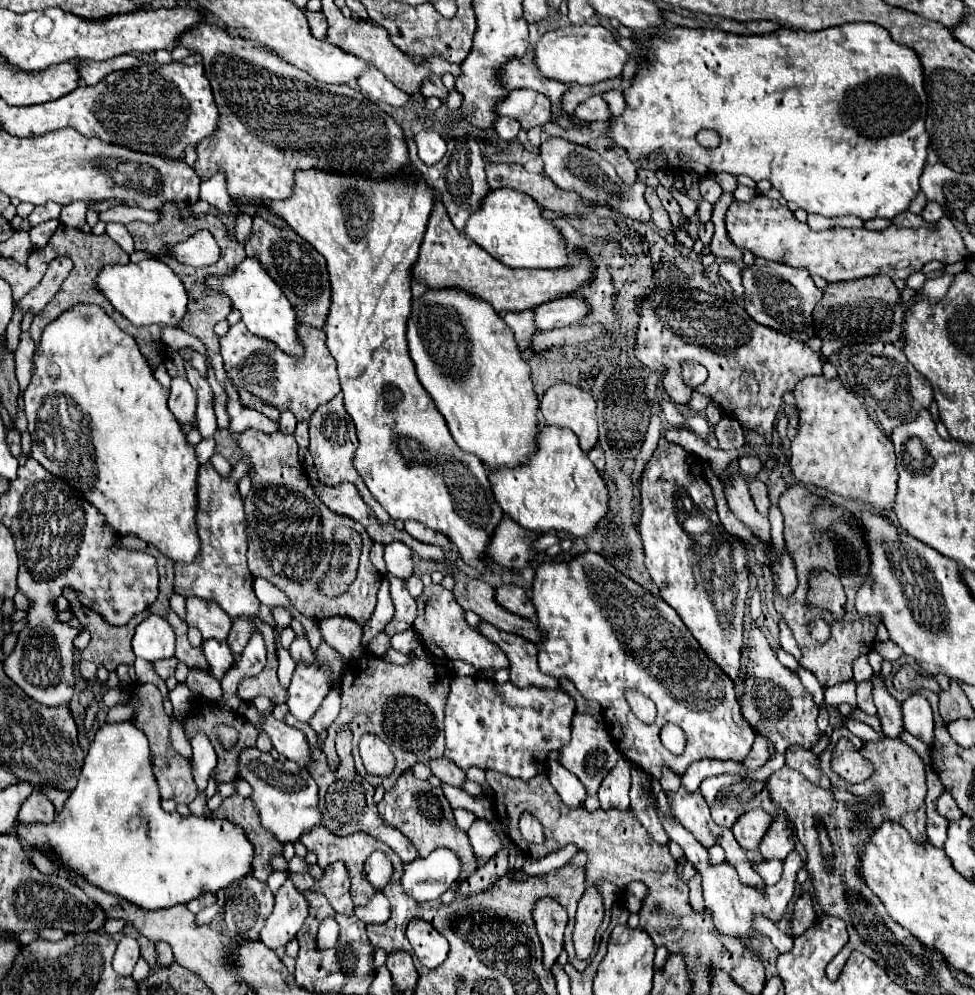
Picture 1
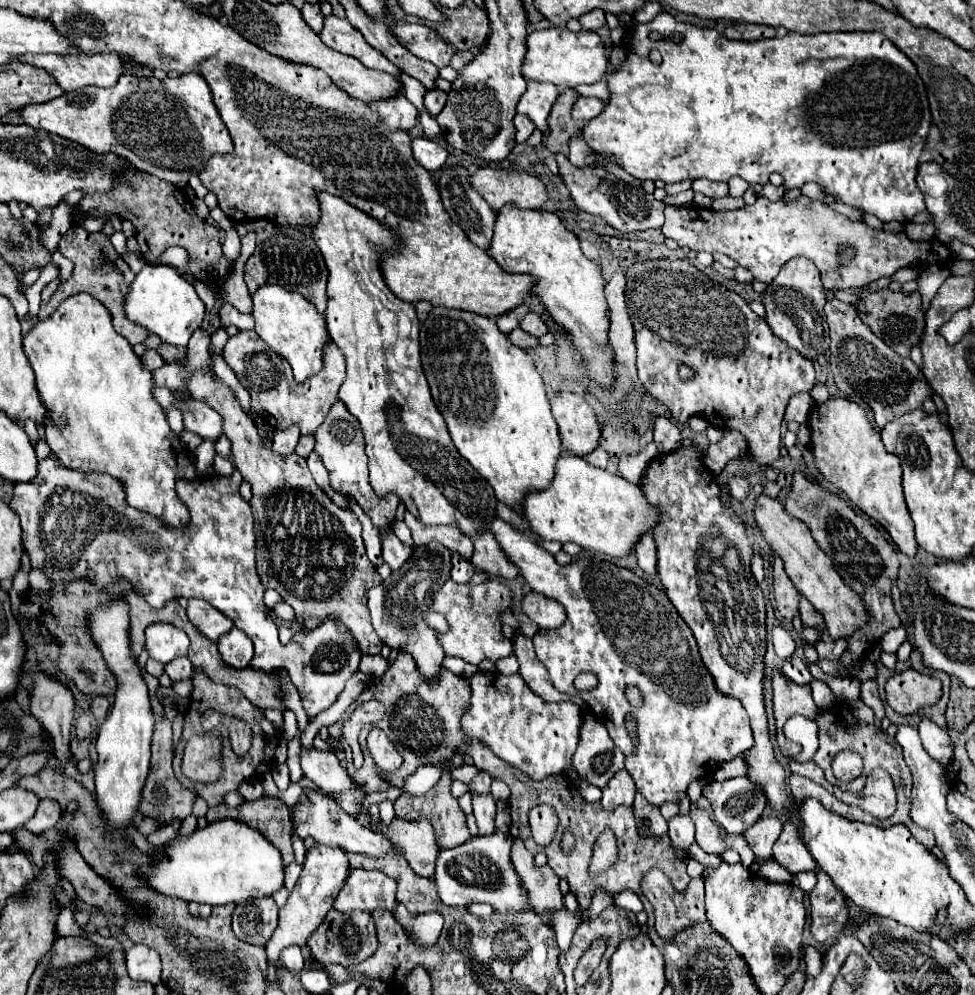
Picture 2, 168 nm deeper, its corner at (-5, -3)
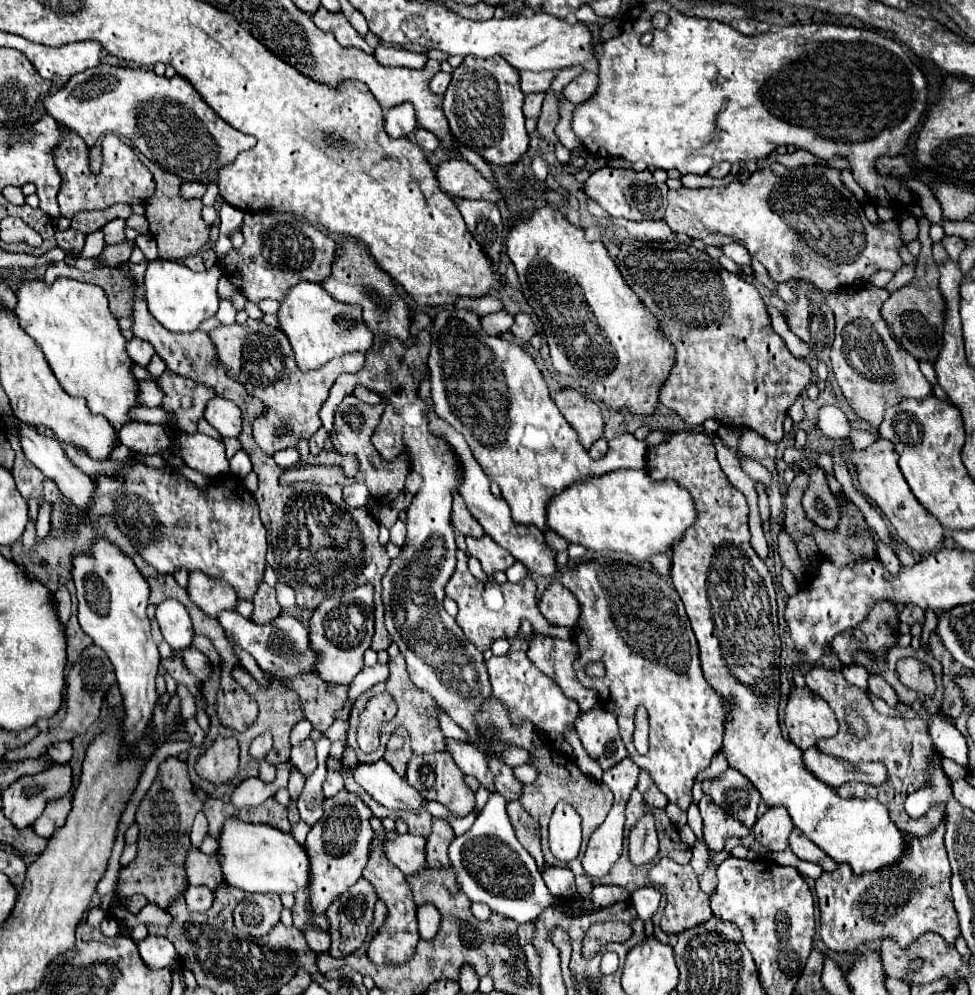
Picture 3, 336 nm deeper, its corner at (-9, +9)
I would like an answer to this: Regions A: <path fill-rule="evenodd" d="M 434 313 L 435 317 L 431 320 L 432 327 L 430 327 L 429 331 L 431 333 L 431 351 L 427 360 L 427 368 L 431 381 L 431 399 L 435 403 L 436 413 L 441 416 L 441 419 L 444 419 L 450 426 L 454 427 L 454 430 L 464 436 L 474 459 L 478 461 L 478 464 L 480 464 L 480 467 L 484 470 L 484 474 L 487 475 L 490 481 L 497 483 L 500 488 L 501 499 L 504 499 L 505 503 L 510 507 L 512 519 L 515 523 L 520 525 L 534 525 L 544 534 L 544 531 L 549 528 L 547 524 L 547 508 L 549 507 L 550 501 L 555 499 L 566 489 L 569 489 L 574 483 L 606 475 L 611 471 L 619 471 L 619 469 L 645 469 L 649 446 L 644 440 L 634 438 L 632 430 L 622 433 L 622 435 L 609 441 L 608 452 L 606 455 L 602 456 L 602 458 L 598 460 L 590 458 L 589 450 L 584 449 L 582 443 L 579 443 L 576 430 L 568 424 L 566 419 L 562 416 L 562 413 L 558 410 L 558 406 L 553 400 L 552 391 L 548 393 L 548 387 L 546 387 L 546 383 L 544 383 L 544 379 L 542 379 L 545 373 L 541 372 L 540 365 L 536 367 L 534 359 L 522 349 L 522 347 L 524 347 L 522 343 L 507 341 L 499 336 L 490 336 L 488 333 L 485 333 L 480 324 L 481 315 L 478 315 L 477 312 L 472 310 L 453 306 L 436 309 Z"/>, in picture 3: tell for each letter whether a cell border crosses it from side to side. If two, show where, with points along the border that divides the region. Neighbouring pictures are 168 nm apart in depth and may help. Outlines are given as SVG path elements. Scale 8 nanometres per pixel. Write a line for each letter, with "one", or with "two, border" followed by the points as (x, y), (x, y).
A: one

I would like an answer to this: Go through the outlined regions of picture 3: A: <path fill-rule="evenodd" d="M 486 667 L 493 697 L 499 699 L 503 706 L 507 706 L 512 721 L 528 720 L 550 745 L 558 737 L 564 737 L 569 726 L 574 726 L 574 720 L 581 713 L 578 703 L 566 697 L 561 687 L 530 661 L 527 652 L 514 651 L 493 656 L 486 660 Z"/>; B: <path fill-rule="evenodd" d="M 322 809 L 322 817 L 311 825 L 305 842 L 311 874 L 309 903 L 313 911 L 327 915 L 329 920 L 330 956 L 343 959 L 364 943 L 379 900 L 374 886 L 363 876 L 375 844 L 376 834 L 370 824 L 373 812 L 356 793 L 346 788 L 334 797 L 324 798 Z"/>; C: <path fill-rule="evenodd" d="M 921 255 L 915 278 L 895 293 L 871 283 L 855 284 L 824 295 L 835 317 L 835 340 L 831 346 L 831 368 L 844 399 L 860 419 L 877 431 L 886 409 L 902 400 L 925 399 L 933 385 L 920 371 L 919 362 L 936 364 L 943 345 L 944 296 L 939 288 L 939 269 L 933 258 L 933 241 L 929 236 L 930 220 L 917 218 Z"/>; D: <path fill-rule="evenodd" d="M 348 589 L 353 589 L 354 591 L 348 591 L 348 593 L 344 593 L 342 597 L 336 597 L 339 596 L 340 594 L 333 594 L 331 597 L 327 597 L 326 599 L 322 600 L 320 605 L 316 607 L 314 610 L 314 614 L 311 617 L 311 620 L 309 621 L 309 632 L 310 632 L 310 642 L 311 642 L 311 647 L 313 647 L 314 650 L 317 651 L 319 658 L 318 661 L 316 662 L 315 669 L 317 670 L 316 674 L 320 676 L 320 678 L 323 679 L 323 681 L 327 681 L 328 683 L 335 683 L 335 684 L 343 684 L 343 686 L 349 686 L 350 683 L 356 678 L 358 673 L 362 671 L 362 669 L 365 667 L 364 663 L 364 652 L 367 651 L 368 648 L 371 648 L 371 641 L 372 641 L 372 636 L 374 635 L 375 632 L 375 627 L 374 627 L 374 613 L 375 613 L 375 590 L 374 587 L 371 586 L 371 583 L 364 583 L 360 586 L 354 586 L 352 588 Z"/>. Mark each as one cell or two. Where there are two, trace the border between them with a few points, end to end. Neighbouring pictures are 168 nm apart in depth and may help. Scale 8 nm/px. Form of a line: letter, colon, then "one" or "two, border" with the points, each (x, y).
A: one
B: two, border (362, 876), (342, 894), (336, 896), (324, 911), (325, 913)
C: two, border (891, 293), (881, 305), (881, 316), (888, 327), (890, 335), (918, 362)
D: one

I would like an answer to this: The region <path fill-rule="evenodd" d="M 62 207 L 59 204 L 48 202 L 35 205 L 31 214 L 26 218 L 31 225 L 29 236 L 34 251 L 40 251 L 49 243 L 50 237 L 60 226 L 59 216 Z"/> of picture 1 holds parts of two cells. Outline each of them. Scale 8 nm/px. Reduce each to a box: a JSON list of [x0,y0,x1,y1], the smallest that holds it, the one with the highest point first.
[[26,202,62,226],[29,219,60,250]]

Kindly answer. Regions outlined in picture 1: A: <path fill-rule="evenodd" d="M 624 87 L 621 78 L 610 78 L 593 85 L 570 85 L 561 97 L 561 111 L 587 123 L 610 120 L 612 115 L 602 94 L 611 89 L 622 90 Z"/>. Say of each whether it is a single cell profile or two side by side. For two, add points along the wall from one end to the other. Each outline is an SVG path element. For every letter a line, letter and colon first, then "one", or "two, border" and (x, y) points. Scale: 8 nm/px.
A: two, border (601, 95), (595, 94), (584, 99), (574, 109), (573, 115)

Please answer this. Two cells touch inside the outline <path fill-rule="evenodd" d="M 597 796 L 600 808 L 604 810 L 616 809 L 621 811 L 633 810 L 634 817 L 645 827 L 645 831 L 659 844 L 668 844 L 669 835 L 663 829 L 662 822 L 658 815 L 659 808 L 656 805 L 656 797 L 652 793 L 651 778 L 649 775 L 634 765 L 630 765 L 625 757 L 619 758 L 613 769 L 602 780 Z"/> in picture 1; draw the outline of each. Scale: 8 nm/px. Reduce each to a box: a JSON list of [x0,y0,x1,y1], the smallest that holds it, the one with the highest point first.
[[597,757,632,811],[630,765,669,844]]

